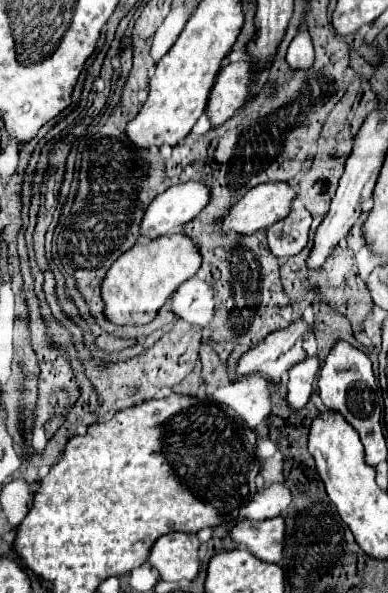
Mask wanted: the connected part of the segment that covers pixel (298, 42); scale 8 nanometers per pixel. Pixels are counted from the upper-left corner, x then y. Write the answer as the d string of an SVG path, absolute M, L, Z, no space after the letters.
M301 28L299 34L295 36L295 40L291 42L289 50L287 50L287 62L293 70L305 70L307 66L313 64L313 44L309 34Z

